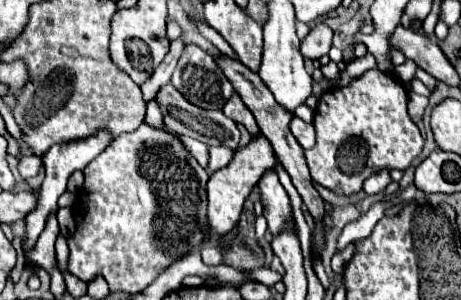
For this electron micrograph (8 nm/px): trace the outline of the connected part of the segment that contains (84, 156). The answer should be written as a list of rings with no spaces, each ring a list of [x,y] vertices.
[[[102,130],[102,134],[94,134],[94,138],[84,138],[84,142],[68,142],[68,144],[54,144],[50,146],[50,150],[42,156],[42,162],[44,162],[44,168],[46,168],[46,178],[42,182],[42,188],[38,192],[38,204],[36,204],[36,210],[30,212],[26,216],[26,238],[22,242],[22,248],[24,248],[24,254],[28,254],[36,240],[40,238],[40,234],[44,232],[46,228],[46,220],[52,212],[58,212],[58,196],[62,192],[66,192],[66,182],[68,182],[68,176],[74,172],[74,170],[84,170],[86,164],[90,160],[94,160],[110,142],[114,140],[114,134],[106,134],[106,130]]]

